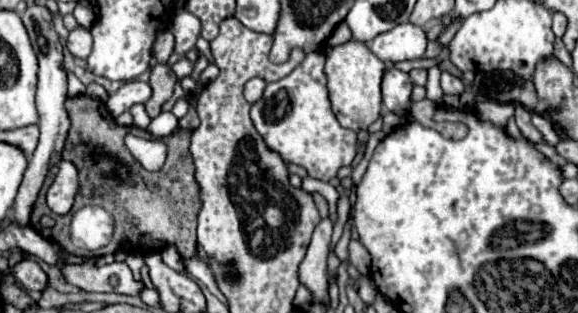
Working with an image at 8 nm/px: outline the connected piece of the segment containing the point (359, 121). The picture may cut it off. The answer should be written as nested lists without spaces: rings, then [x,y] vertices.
[[[347,41],[327,51],[325,75],[327,75],[329,99],[343,127],[361,131],[367,129],[373,121],[377,121],[377,117],[381,115],[381,81],[385,69],[387,69],[385,63],[377,55],[373,55],[361,41]]]

